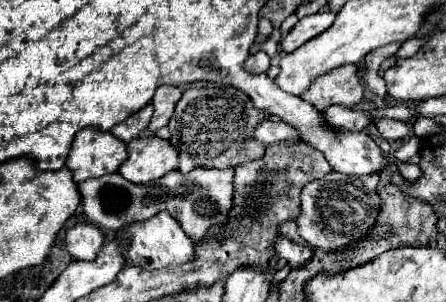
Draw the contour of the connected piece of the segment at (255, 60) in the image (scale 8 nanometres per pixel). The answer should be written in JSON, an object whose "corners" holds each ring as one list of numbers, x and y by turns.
{"corners":[[257,51,255,55,249,55,243,63,243,69,249,73,267,73,269,69,269,55,265,51]]}

